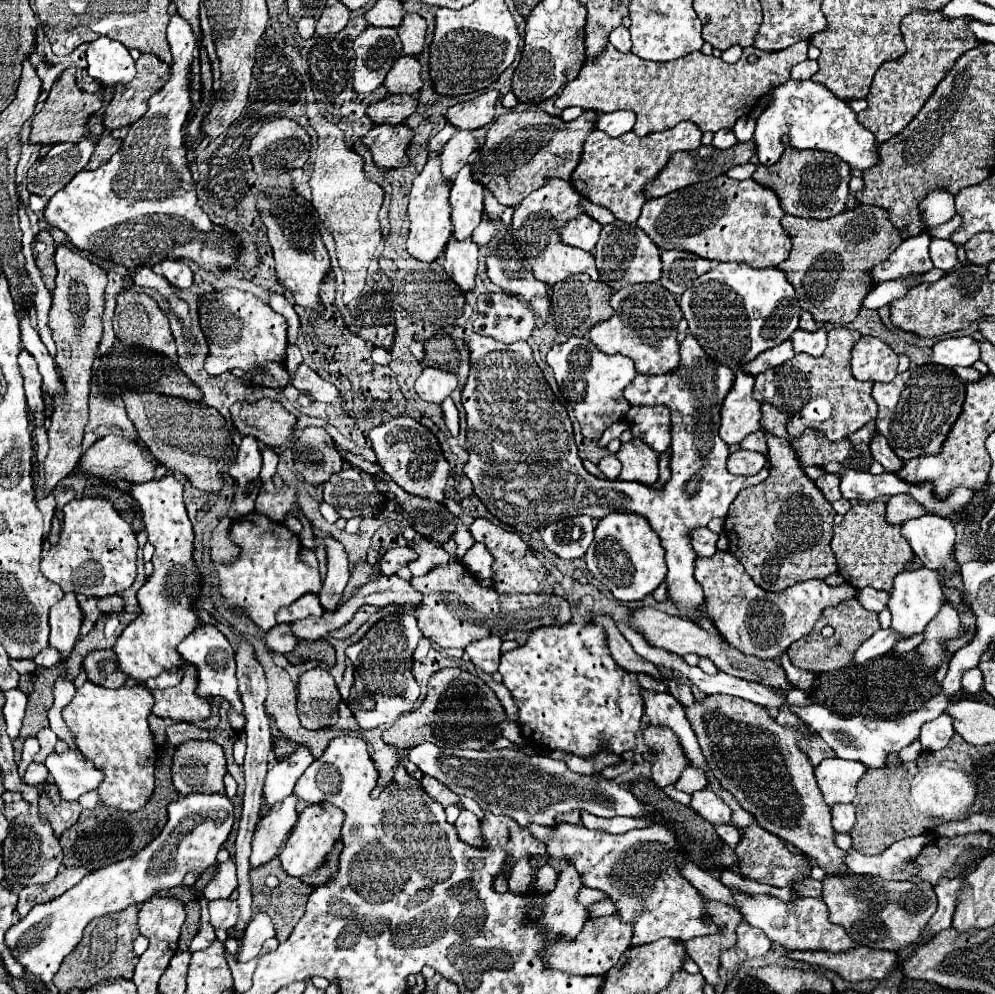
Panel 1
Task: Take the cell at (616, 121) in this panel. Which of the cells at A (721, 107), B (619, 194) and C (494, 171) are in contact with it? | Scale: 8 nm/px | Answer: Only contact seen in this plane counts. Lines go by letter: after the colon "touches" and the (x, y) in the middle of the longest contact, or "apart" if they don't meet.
A: touches (621, 110)
B: touches (611, 135)
C: touches (594, 120)

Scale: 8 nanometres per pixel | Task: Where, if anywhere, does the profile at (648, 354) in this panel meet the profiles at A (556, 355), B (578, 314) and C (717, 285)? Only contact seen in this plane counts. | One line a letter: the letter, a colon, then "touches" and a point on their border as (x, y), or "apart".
A: touches (613, 353)
B: touches (605, 319)
C: touches (680, 309)

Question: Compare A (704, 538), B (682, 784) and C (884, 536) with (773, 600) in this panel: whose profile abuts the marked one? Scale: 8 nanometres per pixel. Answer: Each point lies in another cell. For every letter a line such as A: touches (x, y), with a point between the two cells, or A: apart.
A: touches (708, 557)
B: apart
C: touches (851, 585)

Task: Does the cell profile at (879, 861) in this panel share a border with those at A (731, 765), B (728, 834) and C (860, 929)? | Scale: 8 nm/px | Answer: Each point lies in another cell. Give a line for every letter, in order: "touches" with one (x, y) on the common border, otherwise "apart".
A: touches (844, 863)
B: apart
C: touches (881, 877)

